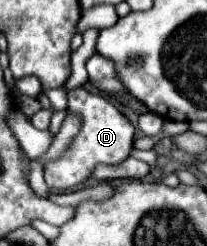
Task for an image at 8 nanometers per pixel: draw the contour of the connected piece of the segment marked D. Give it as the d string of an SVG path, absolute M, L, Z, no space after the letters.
M75 88L69 92L69 108L71 112L79 114L83 118L83 126L79 136L73 140L73 144L65 150L65 154L47 164L45 172L45 182L49 188L57 190L69 190L83 180L89 178L93 168L97 164L119 164L123 162L133 148L133 136L135 136L135 126L117 110L117 106L107 100L101 94L91 94L85 88Z

